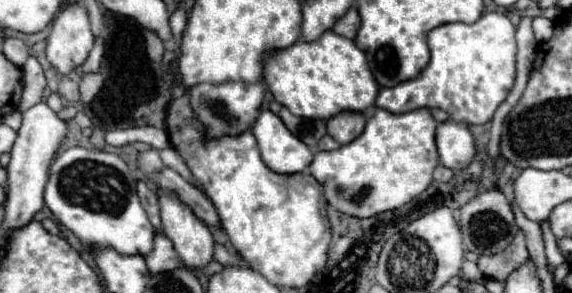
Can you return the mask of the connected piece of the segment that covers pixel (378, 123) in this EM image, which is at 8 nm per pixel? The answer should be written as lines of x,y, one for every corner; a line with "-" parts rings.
426,107
400,115
376,109
358,139
336,151
316,153
308,171
312,175
330,175
322,183
326,199
346,215
372,217
402,207
432,183
432,173
440,163
434,139
436,125
436,119

